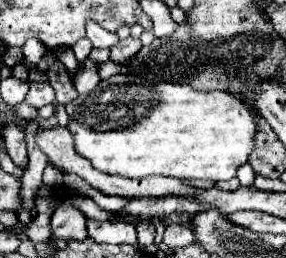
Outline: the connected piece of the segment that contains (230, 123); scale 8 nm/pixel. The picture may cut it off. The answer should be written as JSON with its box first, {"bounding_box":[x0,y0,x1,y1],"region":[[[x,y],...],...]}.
{"bounding_box":[65,74,257,180],"region":[[[115,74],[107,80],[101,80],[95,92],[77,96],[65,106],[65,110],[69,114],[67,128],[73,134],[75,152],[87,158],[95,170],[125,178],[171,176],[181,180],[231,180],[235,170],[247,162],[247,156],[253,150],[253,136],[257,128],[247,106],[227,92],[199,92],[191,86],[171,82],[137,86],[125,74]]]}

